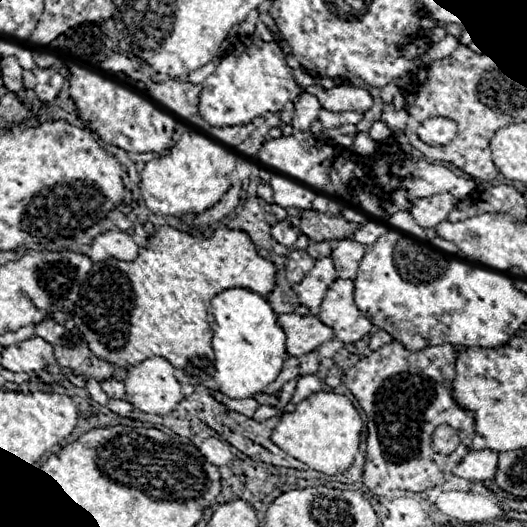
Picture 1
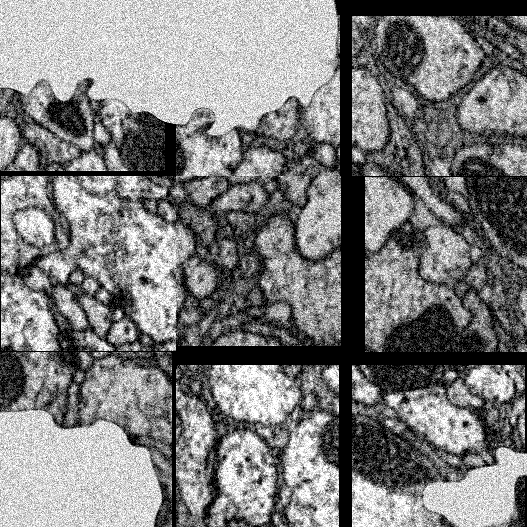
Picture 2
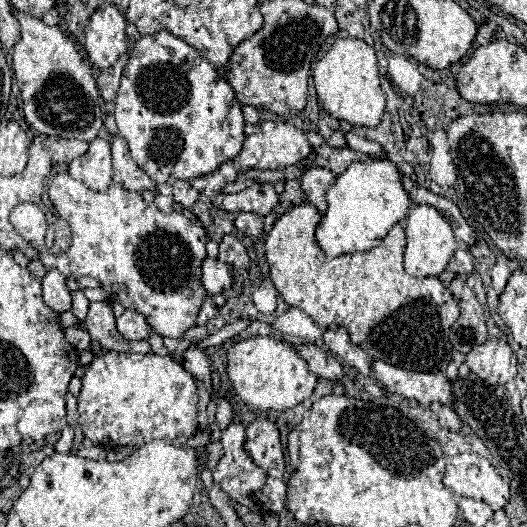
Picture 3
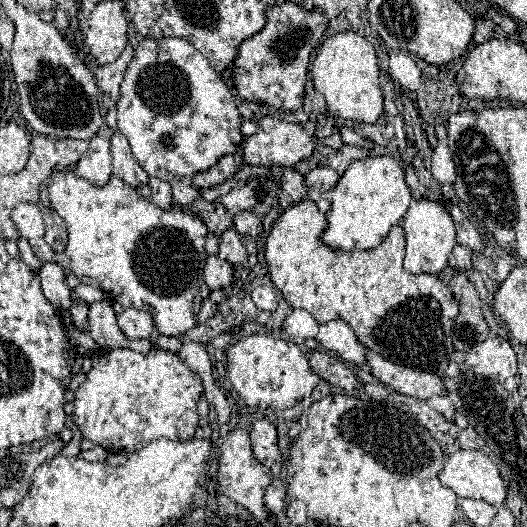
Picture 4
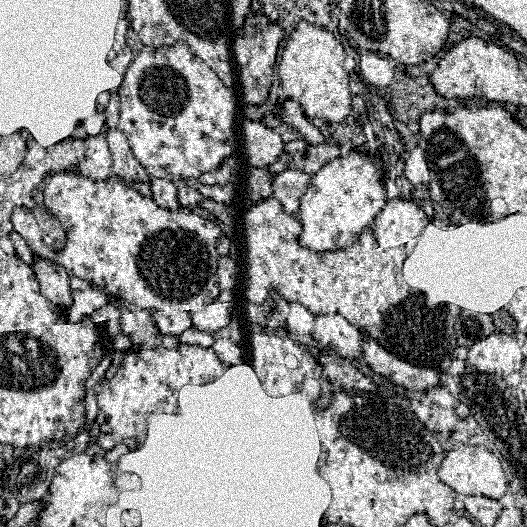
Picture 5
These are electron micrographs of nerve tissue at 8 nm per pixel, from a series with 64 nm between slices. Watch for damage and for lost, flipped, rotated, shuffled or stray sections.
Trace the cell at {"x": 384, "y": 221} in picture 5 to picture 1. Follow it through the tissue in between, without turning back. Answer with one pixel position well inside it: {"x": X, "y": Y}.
{"x": 151, "y": 388}

